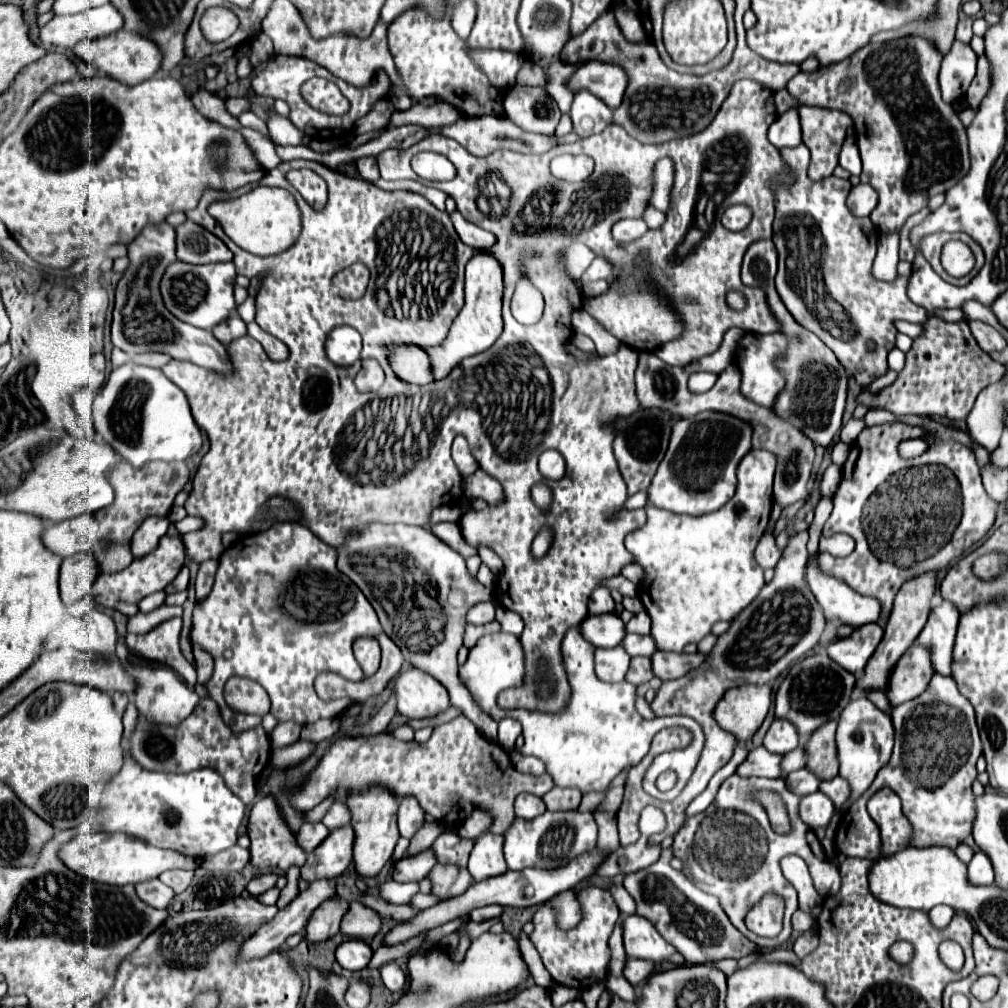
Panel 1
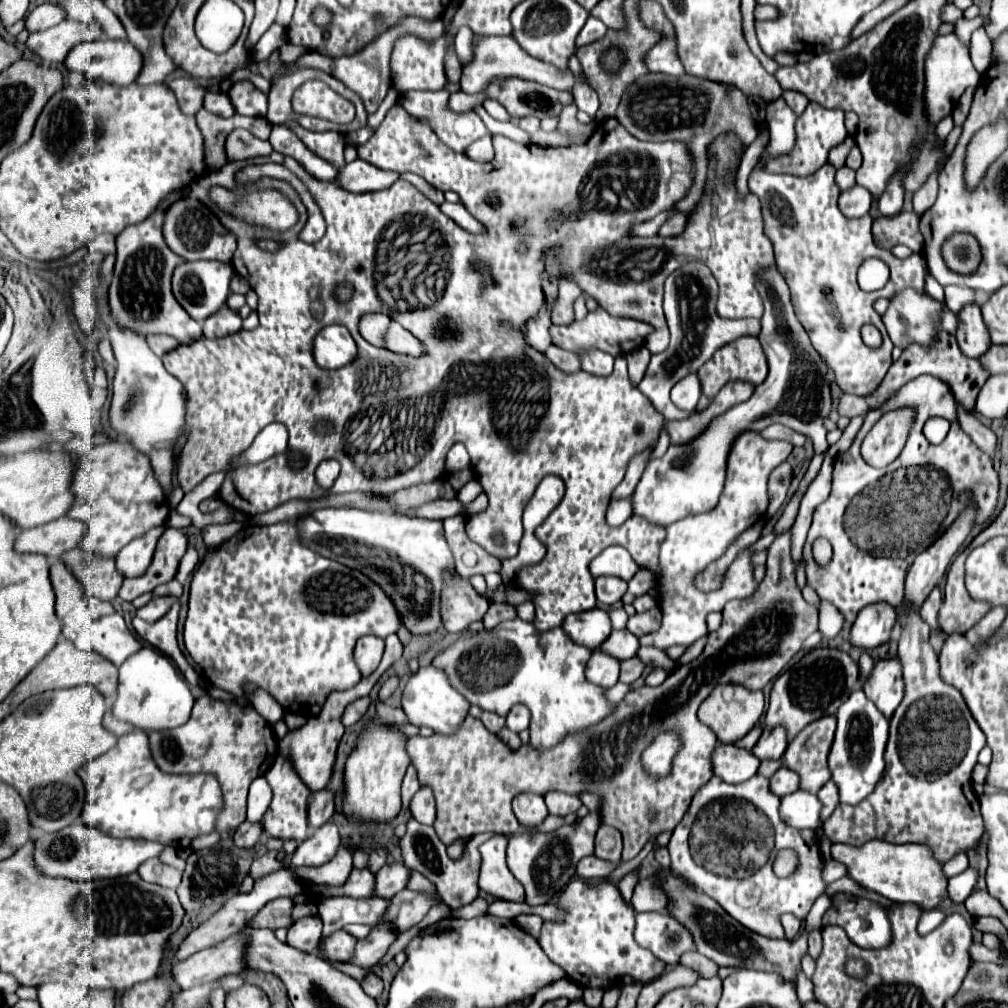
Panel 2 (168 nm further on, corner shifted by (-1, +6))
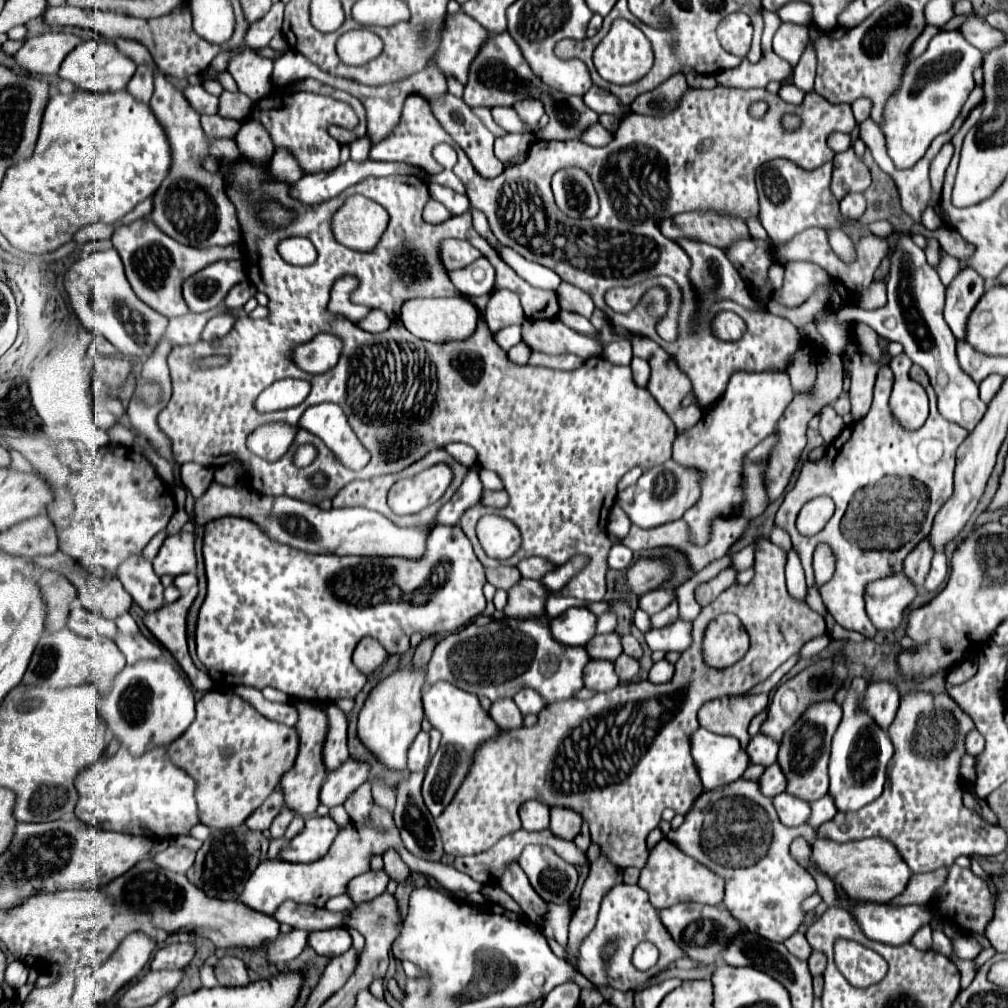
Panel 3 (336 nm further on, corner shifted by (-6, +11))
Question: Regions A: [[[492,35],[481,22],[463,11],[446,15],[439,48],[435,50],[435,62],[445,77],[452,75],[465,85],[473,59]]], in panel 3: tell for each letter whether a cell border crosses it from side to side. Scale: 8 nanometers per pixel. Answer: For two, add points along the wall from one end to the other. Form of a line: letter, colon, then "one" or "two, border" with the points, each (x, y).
A: one

